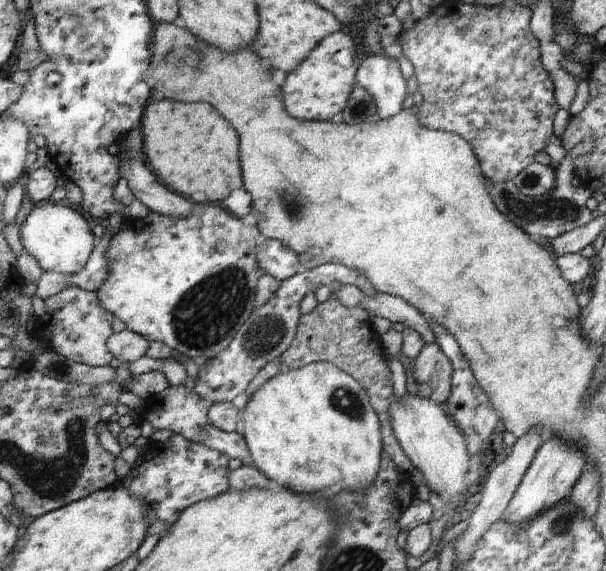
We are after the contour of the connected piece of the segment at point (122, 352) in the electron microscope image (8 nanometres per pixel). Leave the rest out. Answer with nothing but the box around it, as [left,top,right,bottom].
[109,329,152,362]

